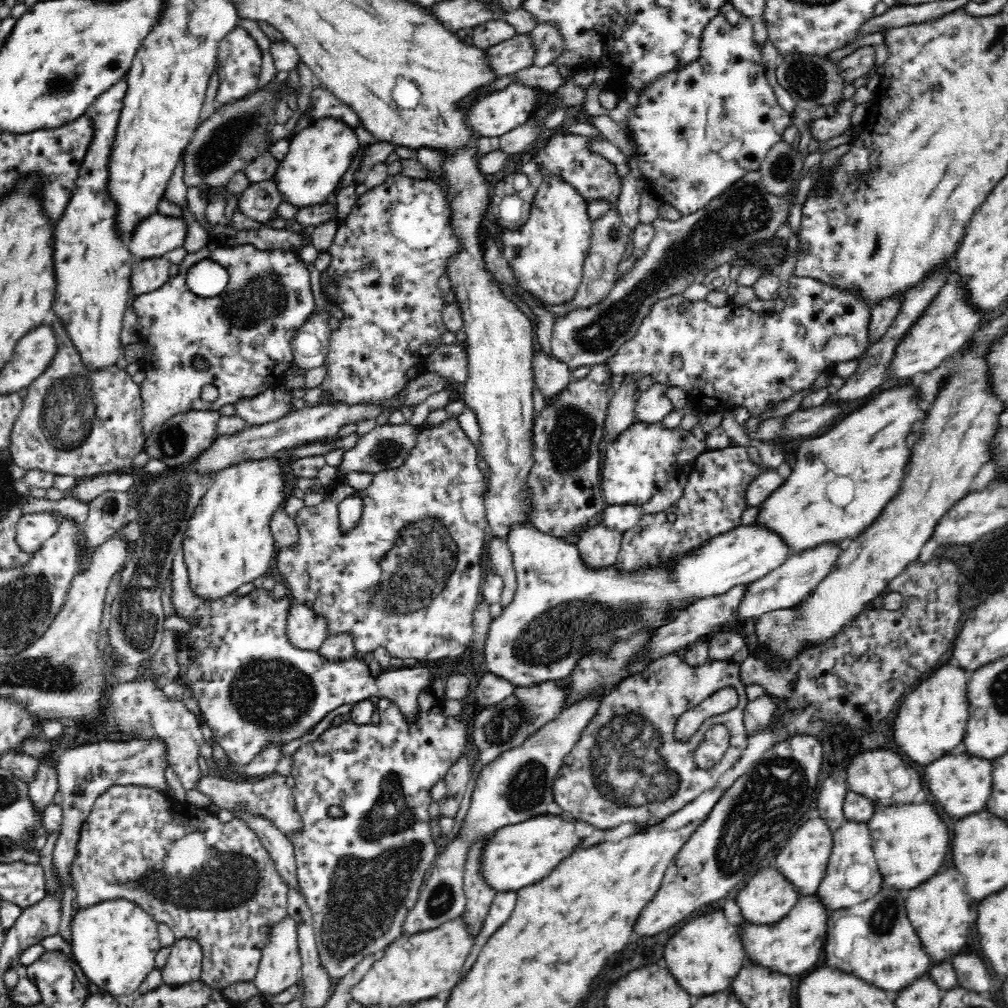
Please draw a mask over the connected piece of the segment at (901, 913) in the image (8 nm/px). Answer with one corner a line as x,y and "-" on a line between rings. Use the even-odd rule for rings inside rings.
884,884
874,898
855,904
854,908
831,911
826,966
860,976
868,984
894,992
910,986
916,978
922,978
930,970
932,960
924,952
924,946
908,920
904,902
906,896
902,890
-
836,924
840,926
838,930

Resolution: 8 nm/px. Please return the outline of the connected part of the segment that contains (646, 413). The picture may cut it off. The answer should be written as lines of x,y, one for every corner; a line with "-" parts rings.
653,383
648,390
638,394
634,406
635,418
638,423
656,426
662,423
669,412
675,410
666,391
665,386

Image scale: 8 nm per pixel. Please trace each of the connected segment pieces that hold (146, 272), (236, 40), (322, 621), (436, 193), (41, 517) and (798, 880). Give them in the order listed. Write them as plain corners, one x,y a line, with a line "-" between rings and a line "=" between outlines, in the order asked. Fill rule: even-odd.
165,257
134,259
130,276
130,294
138,295
156,290
169,278
171,262
=
238,25
231,30
218,47
218,76
219,87
215,96
217,102
227,104
238,98
243,98
252,92
258,90
258,80
262,64
262,52
256,44
256,40
246,32
244,27
=
300,602
290,607
286,632
292,645
316,651
330,636
326,617
=
402,173
389,175
380,186
376,186
360,195
356,204
351,208
350,214
341,221
341,225
337,226
333,243
327,250
331,255
331,261
324,273
321,273
321,278
332,276
332,274
339,276
339,281
335,286
337,288
335,296
337,296
337,302
339,302
343,317
339,320
339,327
331,332
328,355
325,358
324,365
327,369
327,374
320,388
323,393
330,392
330,396
332,396
332,399
328,400
327,406
344,404
350,407
378,406
384,408
408,384
406,380
408,370
413,366
419,366
426,355
432,353
436,347
440,346
441,337
448,331
442,322
442,308
448,303
444,299
445,294
438,286
438,279
444,274
446,260
454,252
458,252
458,239
452,233
452,227
450,227
450,207
446,207
446,199
442,195
442,189
440,189
438,180
411,179
402,175
=
50,511
22,515
15,541
24,552
35,553
58,530
58,520
=
822,817
812,818
804,826
800,826
792,834
792,838
786,840
786,846
782,848
782,852
776,858
772,858
776,862
776,868
798,888
800,895
817,892
828,868
833,848
833,832

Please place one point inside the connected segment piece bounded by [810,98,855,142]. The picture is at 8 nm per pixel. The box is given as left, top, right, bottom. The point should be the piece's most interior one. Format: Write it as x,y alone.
839,120

